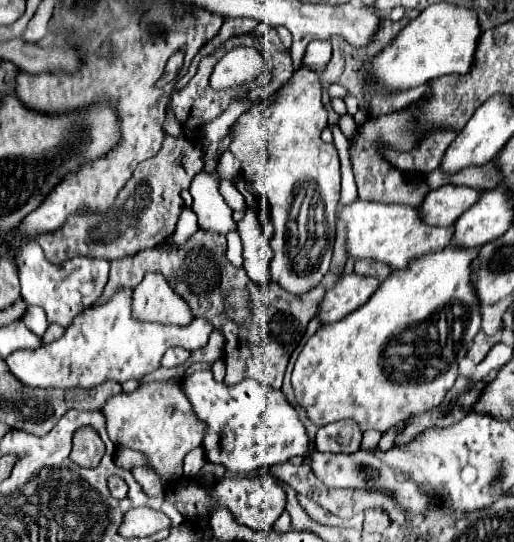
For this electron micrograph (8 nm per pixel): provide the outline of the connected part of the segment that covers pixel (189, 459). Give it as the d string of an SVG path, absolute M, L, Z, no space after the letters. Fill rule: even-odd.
M199 447L199 449L189 451L183 463L185 463L183 475L185 475L185 477L195 477L195 475L199 473L199 467L203 467L203 463L205 463L205 459L203 459L203 449Z

